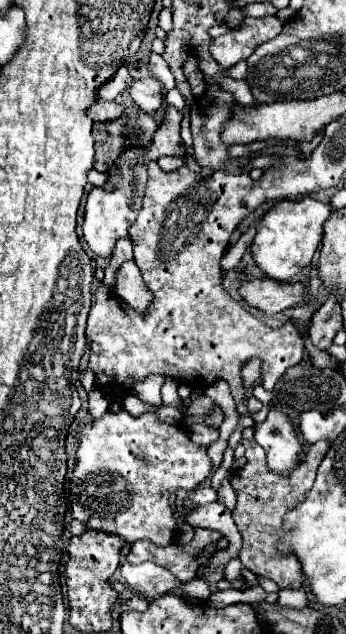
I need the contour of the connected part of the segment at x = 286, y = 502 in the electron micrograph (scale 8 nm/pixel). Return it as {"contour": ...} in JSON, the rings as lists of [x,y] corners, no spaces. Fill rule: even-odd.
{"contour":[[[253,438],[243,440],[241,444],[247,448],[247,464],[231,476],[231,484],[237,490],[237,508],[232,511],[232,517],[243,536],[239,559],[247,570],[251,570],[257,576],[271,578],[279,584],[279,588],[297,590],[303,582],[301,566],[295,560],[295,556],[281,556],[275,548],[275,542],[283,532],[283,516],[297,504],[297,500],[303,500],[305,494],[311,490],[317,466],[329,450],[329,442],[313,444],[307,450],[301,464],[289,476],[277,476],[277,472],[269,472],[269,468],[265,468],[265,450]]]}

